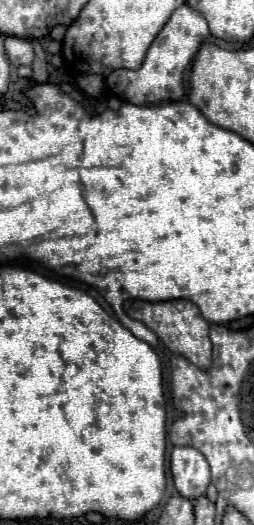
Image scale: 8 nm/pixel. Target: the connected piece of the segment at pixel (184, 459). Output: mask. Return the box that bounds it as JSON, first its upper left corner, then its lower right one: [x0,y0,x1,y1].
[171,446,211,500]

